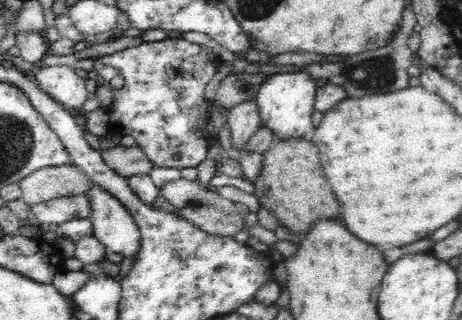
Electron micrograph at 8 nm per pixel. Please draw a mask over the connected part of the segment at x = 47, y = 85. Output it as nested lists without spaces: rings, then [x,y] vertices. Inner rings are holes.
[[[48,66],[40,68],[34,75],[38,80],[38,88],[48,94],[66,110],[82,115],[84,102],[88,100],[88,92],[92,85],[88,79],[78,77],[74,67]]]

